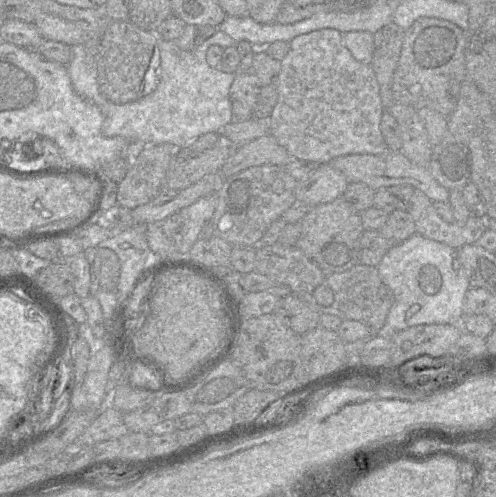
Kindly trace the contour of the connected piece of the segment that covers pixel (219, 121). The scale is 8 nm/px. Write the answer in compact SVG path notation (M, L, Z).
M220 30L192 51L180 49L173 41L159 37L158 40L159 83L149 95L126 104L115 104L101 92L93 52L83 44L71 46L72 59L67 69L73 89L100 108L104 117L102 134L105 137L122 136L135 146L172 144L180 149L207 133L220 133L225 125L232 122L230 88L236 74L210 67L206 62L206 52L212 45L219 45L224 49L237 47L237 41Z

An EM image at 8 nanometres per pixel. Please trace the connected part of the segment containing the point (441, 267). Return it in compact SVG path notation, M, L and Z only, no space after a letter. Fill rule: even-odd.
M415 233L405 241L391 245L376 267L382 281L393 293L393 304L386 318L388 332L399 332L424 324L460 324L463 301L469 284L458 260L457 249Z

